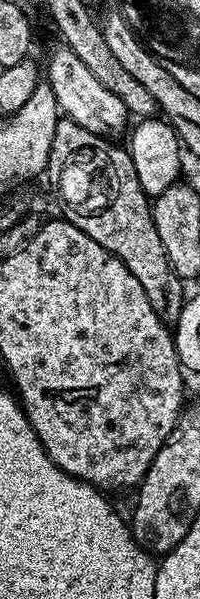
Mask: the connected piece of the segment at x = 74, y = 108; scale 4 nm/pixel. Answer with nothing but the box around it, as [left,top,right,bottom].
[48,48,132,140]

